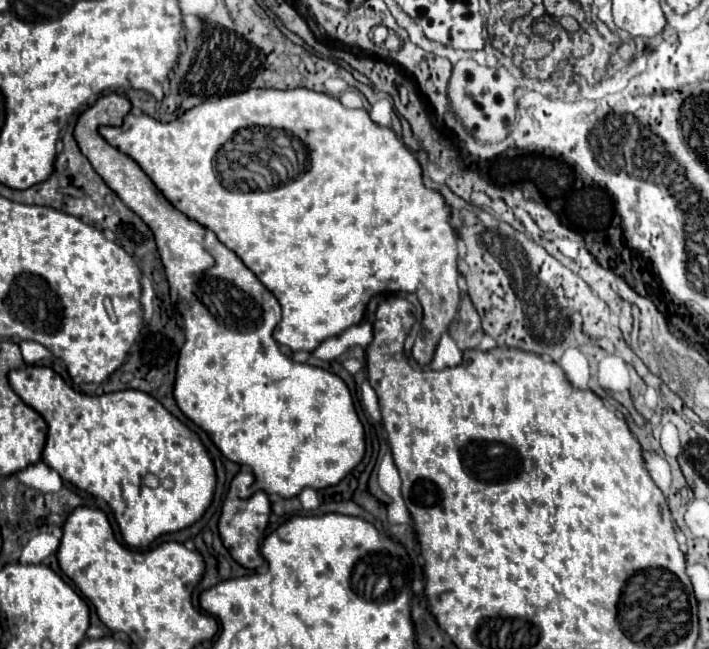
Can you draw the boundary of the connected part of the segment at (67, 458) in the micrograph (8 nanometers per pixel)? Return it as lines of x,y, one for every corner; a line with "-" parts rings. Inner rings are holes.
23,366
9,374
11,388
19,398
37,410
47,426
47,444
43,450
43,462
57,470
63,480
71,482
79,490
85,490
97,498
103,498
119,524
123,540
133,548
145,548
163,534
171,534
195,524
209,508
215,492
215,468
207,456
199,436
191,432
183,422
169,414
161,402
139,390
111,392
103,396
85,396
75,392
65,380
45,366
-
153,472
159,478
159,488
147,488
141,478

